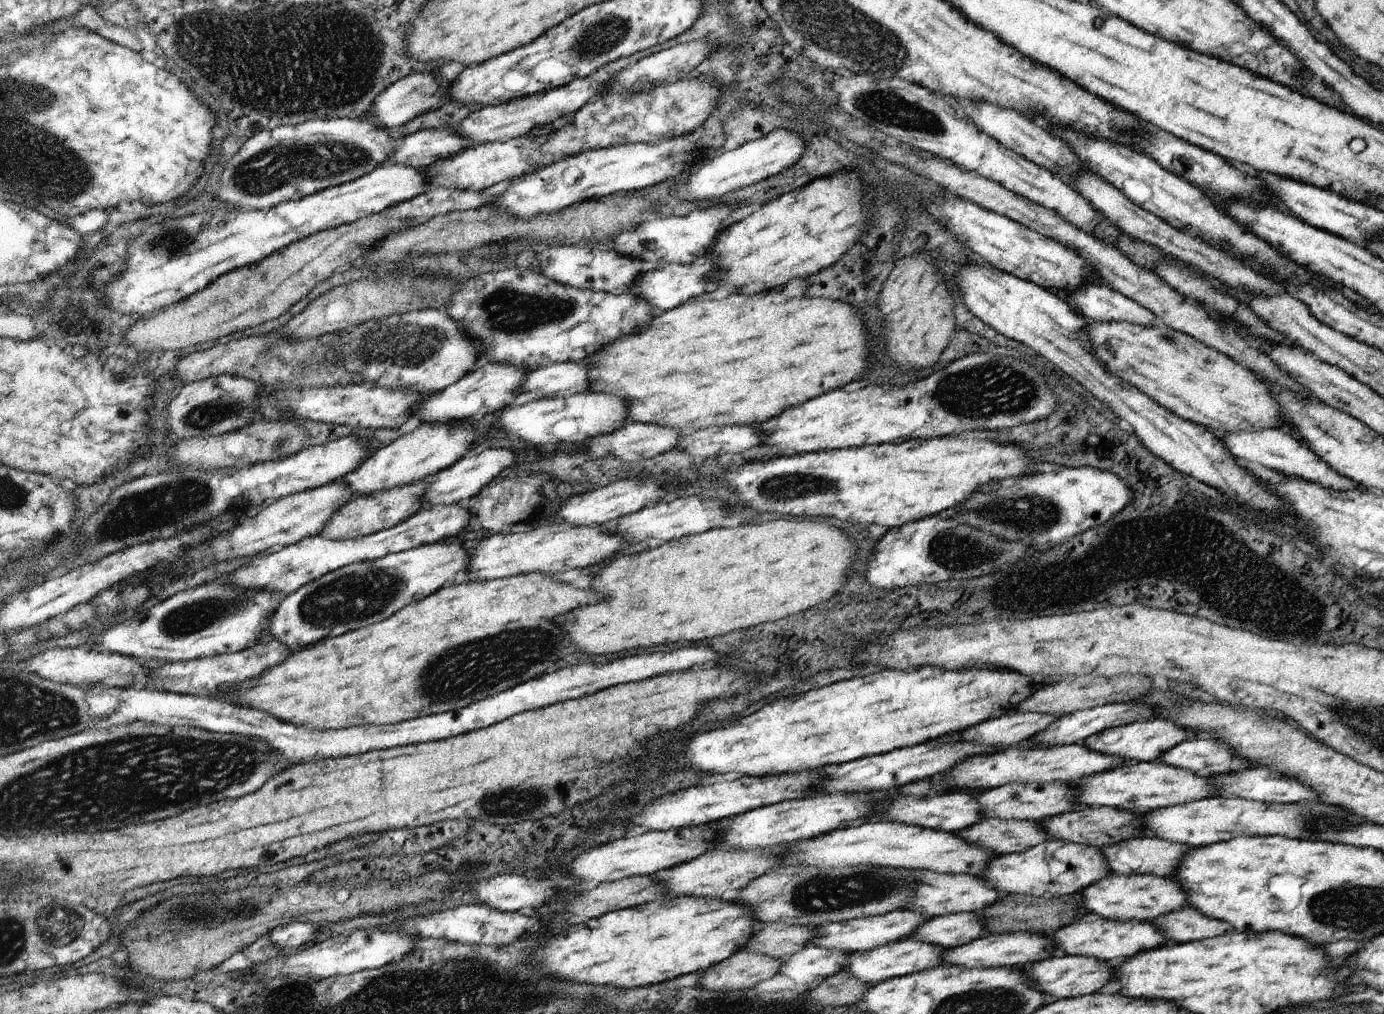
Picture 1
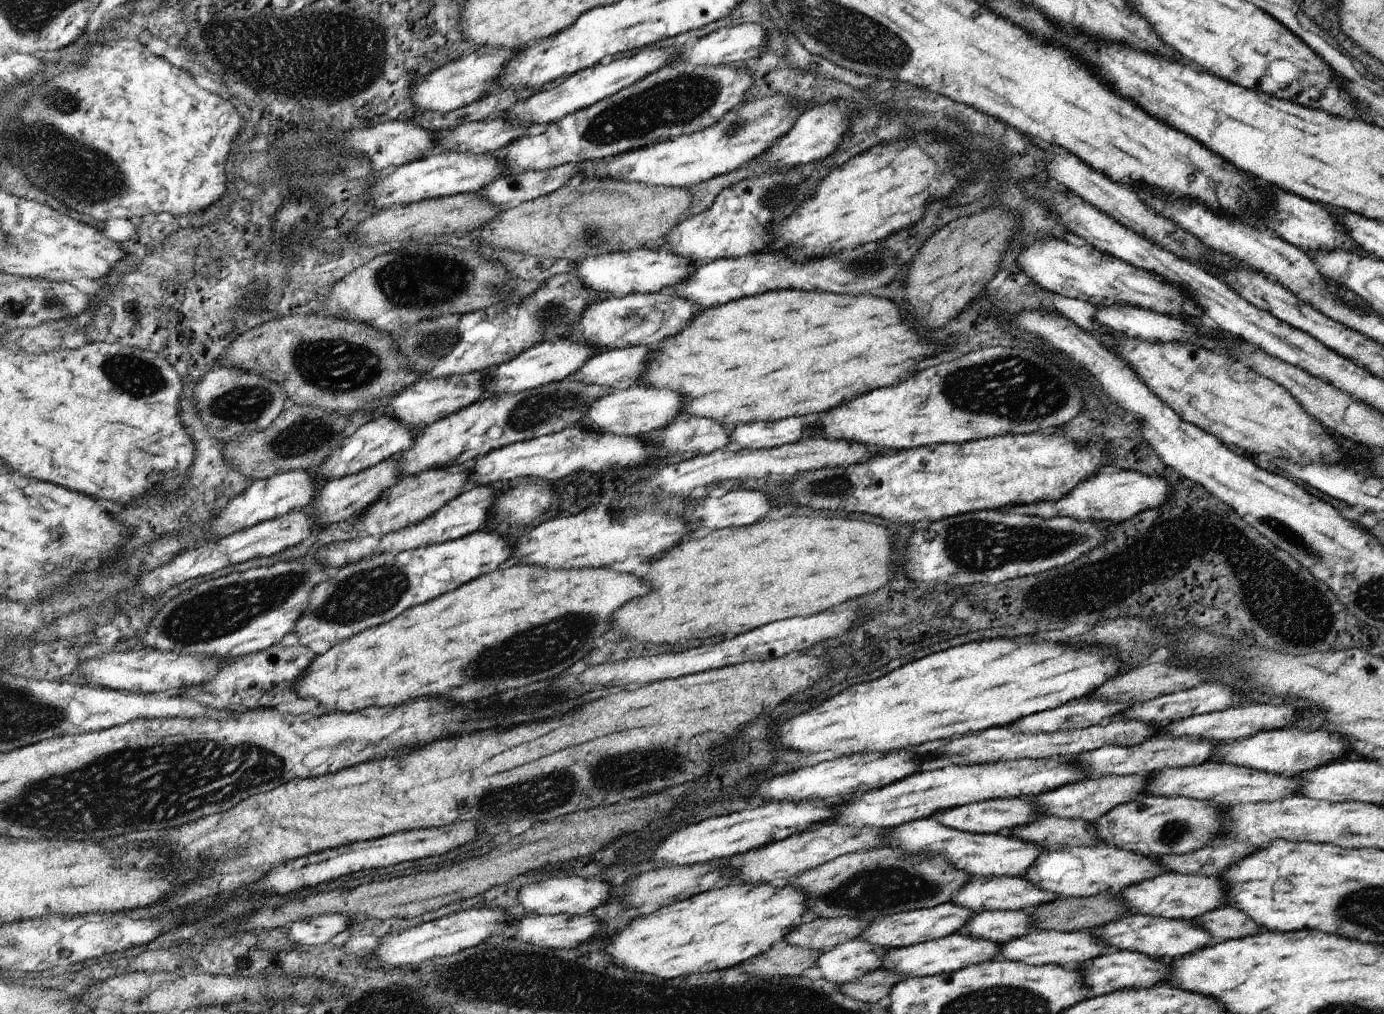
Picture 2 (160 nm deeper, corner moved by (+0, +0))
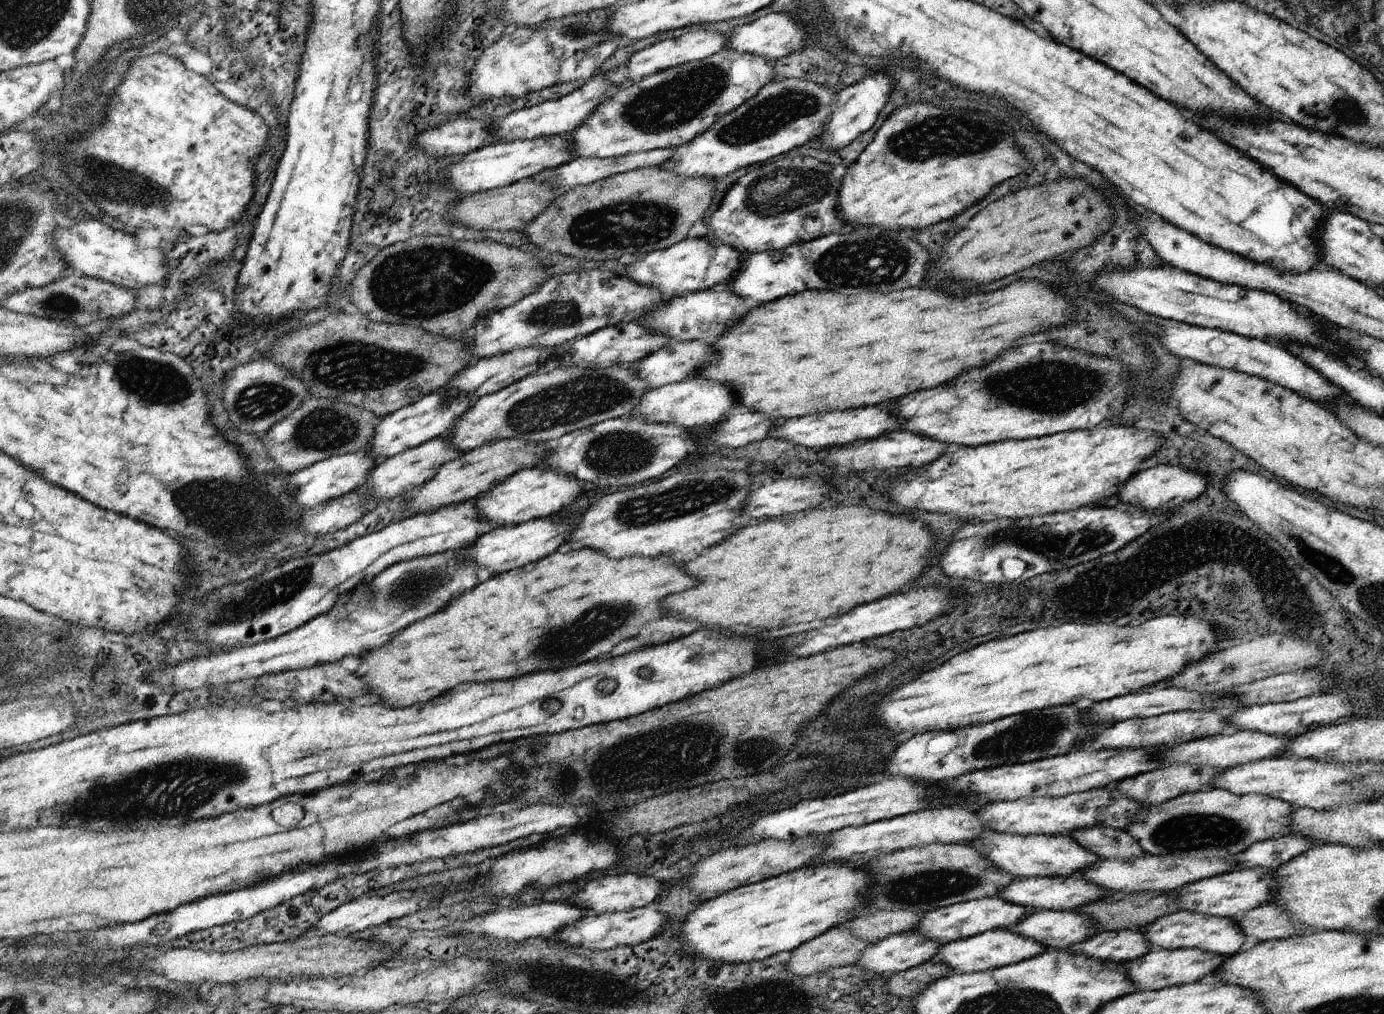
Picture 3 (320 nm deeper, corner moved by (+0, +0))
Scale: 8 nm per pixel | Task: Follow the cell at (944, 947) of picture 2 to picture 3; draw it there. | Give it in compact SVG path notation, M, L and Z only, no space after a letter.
M993 929L981 934L943 944L933 961L945 963L953 973L974 973L1016 965L1040 955L1046 948L1039 941L1019 936L1009 929Z

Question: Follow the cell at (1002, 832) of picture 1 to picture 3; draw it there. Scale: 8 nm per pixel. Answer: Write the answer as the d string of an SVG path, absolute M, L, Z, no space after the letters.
M1095 825L1073 831L1069 836L1103 859L1130 859L1147 854L1127 831Z

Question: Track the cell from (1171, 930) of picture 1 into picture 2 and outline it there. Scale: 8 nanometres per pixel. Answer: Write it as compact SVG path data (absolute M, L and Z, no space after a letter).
M1223 906L1212 910L1211 912L1198 916L1195 921L1191 921L1196 925L1201 925L1212 936L1211 943L1222 943L1229 939L1238 939L1243 937L1250 937L1256 935L1259 932L1263 932L1263 927L1260 927L1257 923L1254 923L1247 915L1244 915L1236 908Z

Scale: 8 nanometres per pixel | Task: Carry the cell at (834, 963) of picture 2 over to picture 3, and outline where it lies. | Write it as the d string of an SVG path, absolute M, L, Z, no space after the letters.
M905 931L871 942L862 950L857 963L862 969L888 975L933 961L942 946L915 931Z

